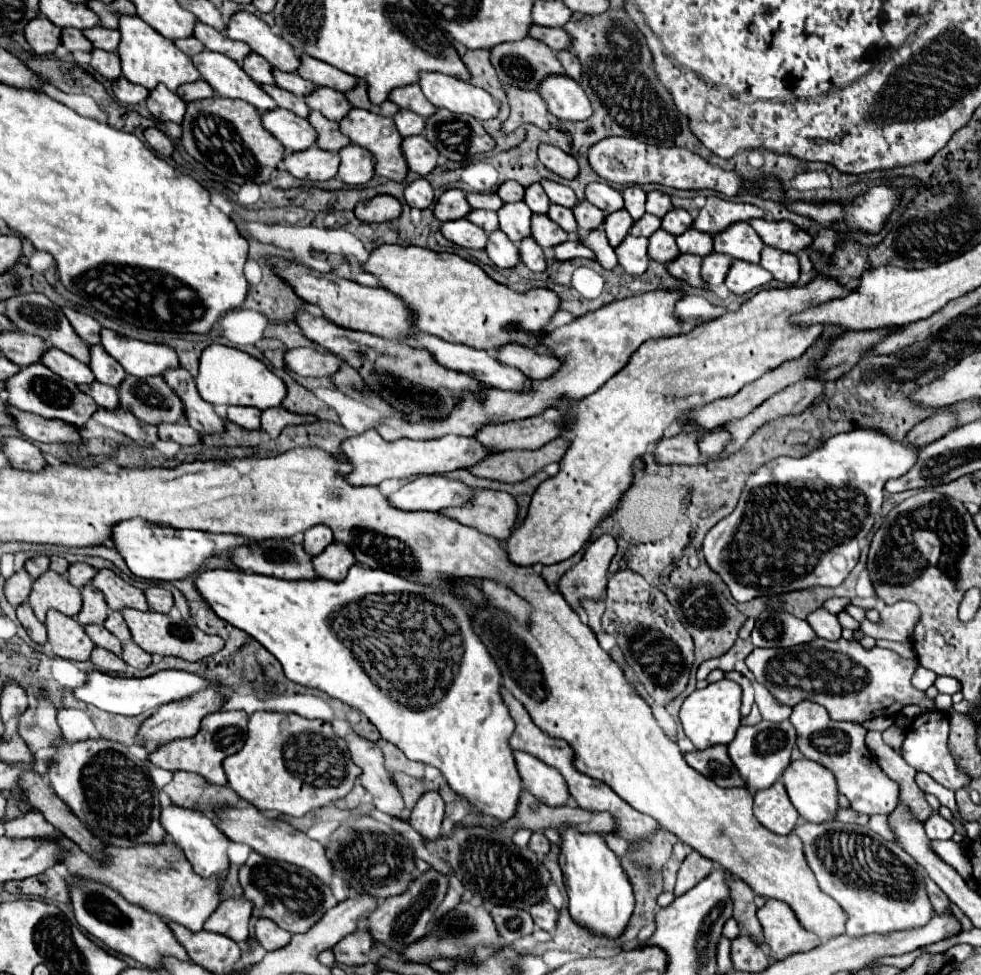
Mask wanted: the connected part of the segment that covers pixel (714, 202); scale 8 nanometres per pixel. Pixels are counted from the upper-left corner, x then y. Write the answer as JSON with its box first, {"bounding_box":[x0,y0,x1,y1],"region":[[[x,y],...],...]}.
{"bounding_box":[693,197,765,235],"region":[[[709,197],[707,205],[699,211],[699,217],[695,219],[693,227],[703,233],[717,235],[719,231],[723,231],[731,223],[751,221],[751,219],[761,219],[761,217],[765,217],[765,213],[763,213],[763,209],[759,209],[755,205]]]}

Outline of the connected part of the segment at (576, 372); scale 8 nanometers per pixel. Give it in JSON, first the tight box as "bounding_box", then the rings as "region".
{"bounding_box":[375,289,681,441],"region":[[[657,289],[645,295],[635,295],[621,301],[613,301],[597,311],[577,317],[573,323],[563,325],[549,335],[543,335],[539,343],[545,349],[549,349],[555,359],[561,361],[561,367],[555,371],[555,375],[547,379],[531,381],[529,391],[513,393],[513,391],[501,391],[501,389],[487,389],[487,391],[479,391],[479,395],[463,395],[463,399],[459,399],[459,407],[455,407],[455,411],[451,411],[447,419],[417,419],[415,423],[405,421],[401,429],[395,429],[387,423],[379,423],[375,425],[375,429],[387,441],[403,439],[403,437],[409,437],[409,439],[433,437],[435,439],[447,433],[473,437],[477,435],[477,431],[481,431],[487,425],[519,421],[533,415],[541,415],[547,409],[557,409],[565,399],[579,403],[587,395],[595,393],[607,379],[619,373],[629,361],[629,357],[639,349],[641,343],[649,339],[679,335],[681,323],[679,319],[671,315],[679,299],[681,299],[679,291]]]}

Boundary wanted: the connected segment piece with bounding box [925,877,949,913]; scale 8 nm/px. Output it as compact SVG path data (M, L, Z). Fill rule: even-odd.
M925 877L925 885L927 885L927 893L929 893L929 899L933 901L935 911L939 911L939 913L949 911L949 899L947 899L947 895L929 877Z

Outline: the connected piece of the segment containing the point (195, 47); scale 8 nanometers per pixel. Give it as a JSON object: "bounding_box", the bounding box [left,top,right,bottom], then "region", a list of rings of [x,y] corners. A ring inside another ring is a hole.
{"bounding_box":[175,37,205,57],"region":[[[189,37],[189,39],[177,39],[175,45],[177,45],[183,53],[187,53],[189,57],[193,57],[193,55],[197,55],[199,51],[205,49],[203,43],[199,43],[199,39],[195,39],[195,37]]]}

